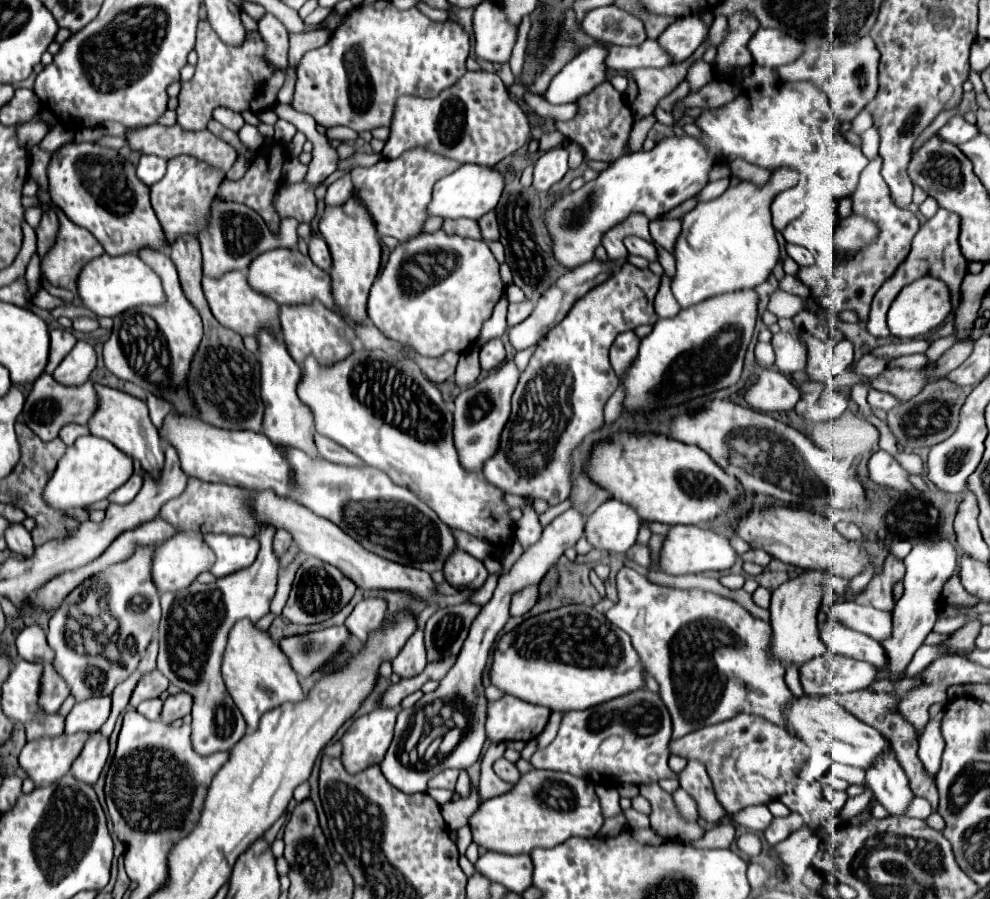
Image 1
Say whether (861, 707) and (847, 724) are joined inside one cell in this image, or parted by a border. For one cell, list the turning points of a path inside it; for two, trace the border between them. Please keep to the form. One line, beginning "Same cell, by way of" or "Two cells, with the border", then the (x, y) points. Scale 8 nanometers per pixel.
Two cells, with the border (834, 698), (842, 708), (856, 716), (858, 720), (869, 724), (872, 728), (876, 728), (878, 732), (887, 737), (889, 743), (891, 743), (892, 750)

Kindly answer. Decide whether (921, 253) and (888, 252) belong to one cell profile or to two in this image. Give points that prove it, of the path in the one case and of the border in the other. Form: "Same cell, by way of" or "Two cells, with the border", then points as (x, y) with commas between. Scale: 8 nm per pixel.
Two cells, with the border (865, 325), (868, 321), (871, 303), (876, 292), (888, 278), (894, 275), (896, 268), (910, 253), (912, 240), (921, 226)

